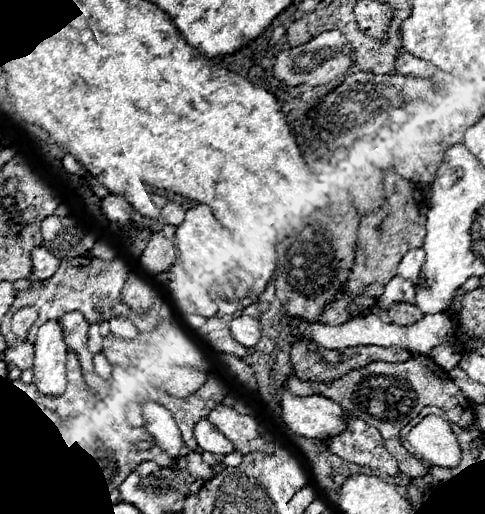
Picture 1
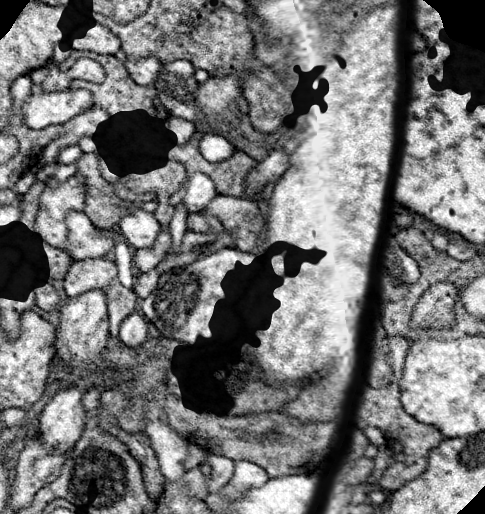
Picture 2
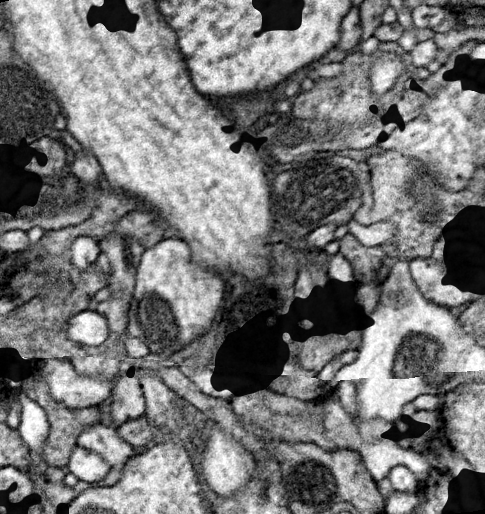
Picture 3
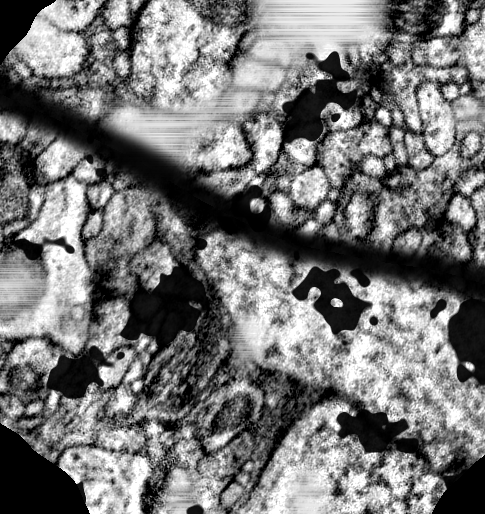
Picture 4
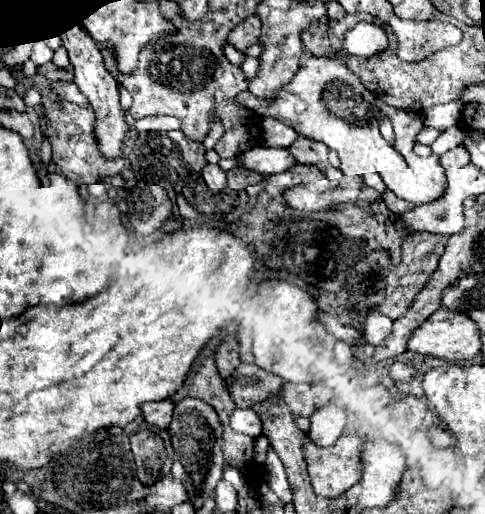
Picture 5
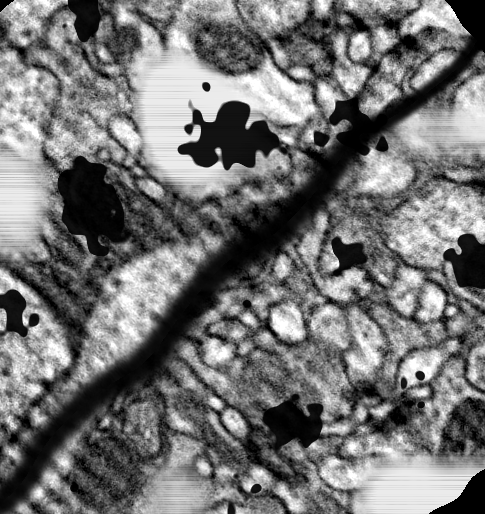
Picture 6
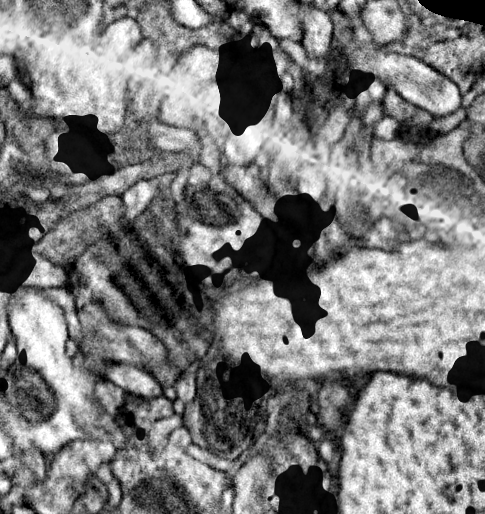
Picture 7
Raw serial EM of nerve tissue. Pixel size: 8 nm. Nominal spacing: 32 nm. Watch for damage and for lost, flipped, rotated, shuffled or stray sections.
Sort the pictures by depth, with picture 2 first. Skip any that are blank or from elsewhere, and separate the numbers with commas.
2, 1, 4, 6, 3, 7, 5

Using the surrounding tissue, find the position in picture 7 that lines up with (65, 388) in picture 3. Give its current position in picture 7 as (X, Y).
(199, 61)

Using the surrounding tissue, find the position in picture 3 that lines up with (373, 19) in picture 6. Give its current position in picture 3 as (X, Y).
(420, 504)

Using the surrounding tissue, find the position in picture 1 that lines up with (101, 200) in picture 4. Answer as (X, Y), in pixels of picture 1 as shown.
(400, 280)

